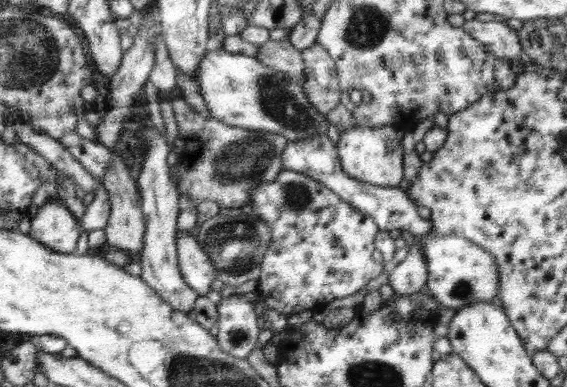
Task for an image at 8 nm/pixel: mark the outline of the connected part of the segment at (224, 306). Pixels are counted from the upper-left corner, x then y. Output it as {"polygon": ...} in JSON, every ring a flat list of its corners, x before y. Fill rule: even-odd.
{"polygon":[[235,294,223,298,217,306,217,312,220,332,215,338,219,348,230,356,248,358,259,340,260,330,255,306]]}

